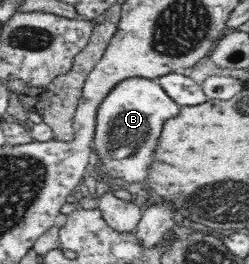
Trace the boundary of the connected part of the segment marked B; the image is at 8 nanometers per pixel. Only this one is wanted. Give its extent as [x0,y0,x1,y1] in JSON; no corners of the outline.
[92,77,179,183]

